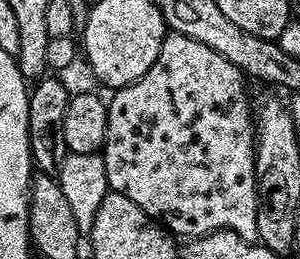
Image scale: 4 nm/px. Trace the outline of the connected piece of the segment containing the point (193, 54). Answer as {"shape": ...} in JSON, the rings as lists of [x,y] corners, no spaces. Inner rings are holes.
{"shape":[[[168,33],[167,39],[161,44],[161,52],[157,52],[157,60],[153,60],[153,68],[149,68],[149,72],[145,72],[145,76],[141,76],[133,84],[118,87],[112,93],[115,95],[107,102],[107,135],[103,141],[101,155],[110,189],[133,200],[133,203],[143,208],[149,217],[166,227],[175,236],[184,234],[184,239],[194,240],[203,238],[215,230],[232,230],[246,242],[255,242],[259,236],[257,232],[259,193],[255,187],[255,144],[257,139],[253,125],[253,106],[250,101],[247,103],[246,84],[248,85],[243,71],[237,69],[229,60],[225,60],[225,56],[221,56],[221,52],[213,52],[213,48],[209,48],[209,44],[201,44],[201,40],[193,40],[184,34]]]}

